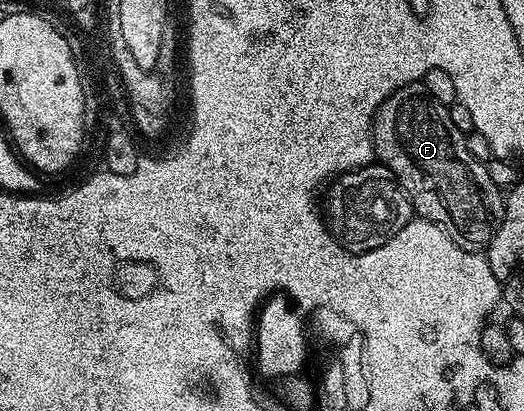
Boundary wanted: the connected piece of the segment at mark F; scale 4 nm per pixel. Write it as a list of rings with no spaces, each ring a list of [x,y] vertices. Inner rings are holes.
[[[423,83],[407,84],[382,102],[372,120],[372,147],[374,156],[381,164],[391,170],[393,177],[400,183],[404,193],[412,202],[415,215],[422,220],[434,222],[458,246],[473,254],[487,249],[494,238],[500,221],[504,218],[505,197],[500,196],[500,188],[488,173],[489,165],[474,158],[467,149],[465,133],[460,133],[458,125],[452,121],[448,108],[439,104],[424,89]]]

